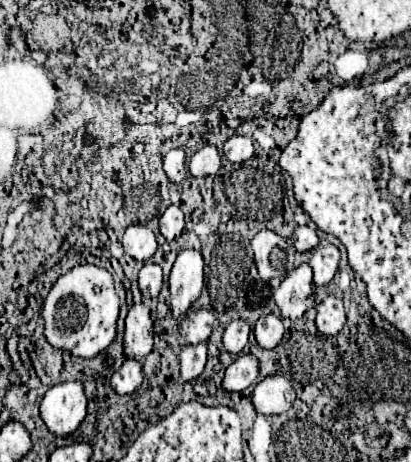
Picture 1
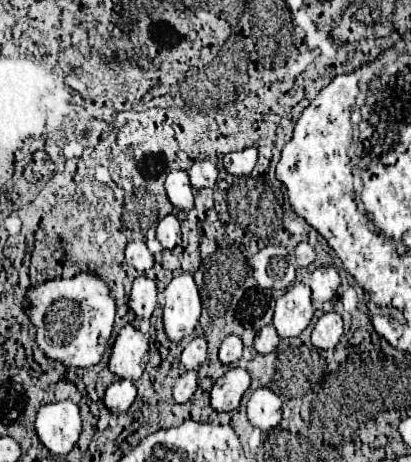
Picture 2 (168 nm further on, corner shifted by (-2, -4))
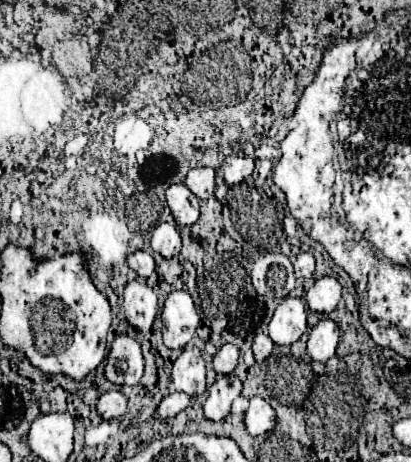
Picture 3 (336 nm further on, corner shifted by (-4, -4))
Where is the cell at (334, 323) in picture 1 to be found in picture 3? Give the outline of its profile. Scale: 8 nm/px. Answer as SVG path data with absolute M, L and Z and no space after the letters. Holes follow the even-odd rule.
M330 319L320 321L316 327L312 327L308 335L308 347L306 353L312 357L312 361L326 363L336 353L338 345L338 325Z

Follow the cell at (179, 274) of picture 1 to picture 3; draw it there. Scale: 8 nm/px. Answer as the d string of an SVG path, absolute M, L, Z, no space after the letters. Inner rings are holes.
M172 291L162 309L164 345L170 349L182 349L196 335L198 323L200 317L190 293Z

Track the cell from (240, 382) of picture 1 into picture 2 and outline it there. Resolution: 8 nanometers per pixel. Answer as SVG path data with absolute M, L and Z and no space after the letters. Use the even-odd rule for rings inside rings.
M234 367L230 369L224 377L220 377L212 391L212 407L216 411L232 411L240 405L240 399L244 395L244 391L250 387L250 373L242 367Z

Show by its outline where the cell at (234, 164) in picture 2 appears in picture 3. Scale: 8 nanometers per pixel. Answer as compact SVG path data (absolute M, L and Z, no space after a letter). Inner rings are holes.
M230 155L222 161L222 171L224 171L224 181L228 185L238 185L246 177L252 175L254 159L252 157L242 157L242 155Z

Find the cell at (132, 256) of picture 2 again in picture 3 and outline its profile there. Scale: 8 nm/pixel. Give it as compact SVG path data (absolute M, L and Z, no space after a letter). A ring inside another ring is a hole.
M136 251L136 253L132 253L132 255L128 257L128 265L130 265L130 269L134 269L134 271L138 273L138 277L142 277L142 279L148 279L148 277L154 273L154 269L156 269L152 255L146 253L146 251Z

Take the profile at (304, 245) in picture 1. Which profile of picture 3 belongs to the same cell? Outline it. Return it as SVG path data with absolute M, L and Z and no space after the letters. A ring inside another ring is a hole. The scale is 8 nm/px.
M300 253L298 259L294 261L294 273L296 277L310 279L314 275L314 257L312 253Z

